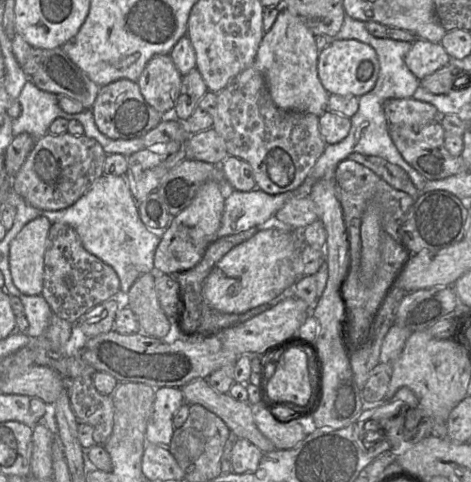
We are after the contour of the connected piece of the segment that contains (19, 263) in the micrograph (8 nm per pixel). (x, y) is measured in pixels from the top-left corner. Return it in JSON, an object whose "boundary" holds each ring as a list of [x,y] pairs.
{"boundary":[[[44,216],[28,222],[11,241],[9,266],[18,290],[27,296],[41,295],[44,256],[51,222]]]}

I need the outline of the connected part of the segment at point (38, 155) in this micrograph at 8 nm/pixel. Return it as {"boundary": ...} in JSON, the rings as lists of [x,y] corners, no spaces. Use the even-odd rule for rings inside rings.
{"boundary":[[[48,133],[35,141],[25,162],[12,179],[12,189],[30,206],[40,210],[62,210],[73,205],[104,174],[107,154],[85,135]]]}

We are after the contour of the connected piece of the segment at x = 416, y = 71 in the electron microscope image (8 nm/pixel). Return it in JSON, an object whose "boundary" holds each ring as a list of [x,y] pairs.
{"boundary":[[[416,39],[412,42],[404,61],[408,69],[420,81],[449,64],[451,58],[440,43]]]}

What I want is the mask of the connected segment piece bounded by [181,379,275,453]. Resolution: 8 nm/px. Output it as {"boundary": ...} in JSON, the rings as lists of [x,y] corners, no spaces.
{"boundary":[[[195,379],[181,388],[185,403],[199,404],[220,417],[236,438],[249,440],[263,453],[275,450],[255,424],[255,407],[213,389],[206,379]]]}

